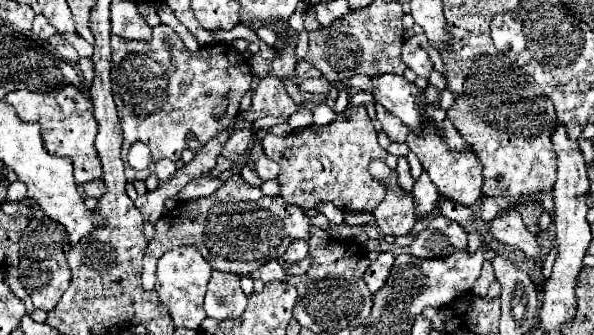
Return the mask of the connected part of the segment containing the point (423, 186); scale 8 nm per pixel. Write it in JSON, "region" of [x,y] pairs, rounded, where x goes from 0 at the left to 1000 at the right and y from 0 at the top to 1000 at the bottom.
{"region":[[[710,513],[710,525],[697,549],[694,585],[697,585],[700,633],[707,633],[707,645],[721,645],[731,627],[731,609],[734,609],[741,579],[737,579],[734,549],[727,549],[727,537],[721,531],[721,519]]]}

